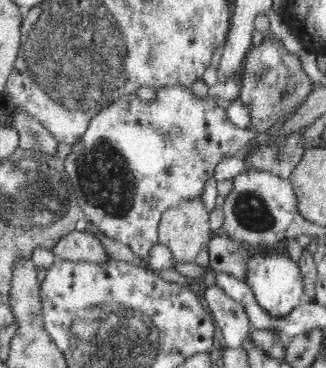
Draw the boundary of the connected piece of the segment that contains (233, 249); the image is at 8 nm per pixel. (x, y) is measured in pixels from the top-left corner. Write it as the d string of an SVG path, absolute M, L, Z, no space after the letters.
M221 231L211 233L206 245L209 248L209 266L212 270L225 272L238 280L246 281L251 249L240 241L223 236Z

